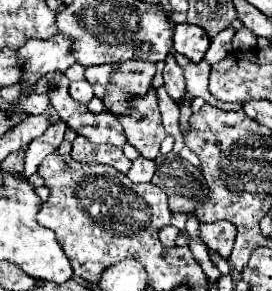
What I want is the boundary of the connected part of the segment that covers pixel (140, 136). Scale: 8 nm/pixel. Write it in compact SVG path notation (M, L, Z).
M152 88L144 98L136 98L132 102L132 114L120 114L120 124L126 132L128 142L144 156L156 158L160 150L160 142L166 138L160 108L156 98L156 88Z

